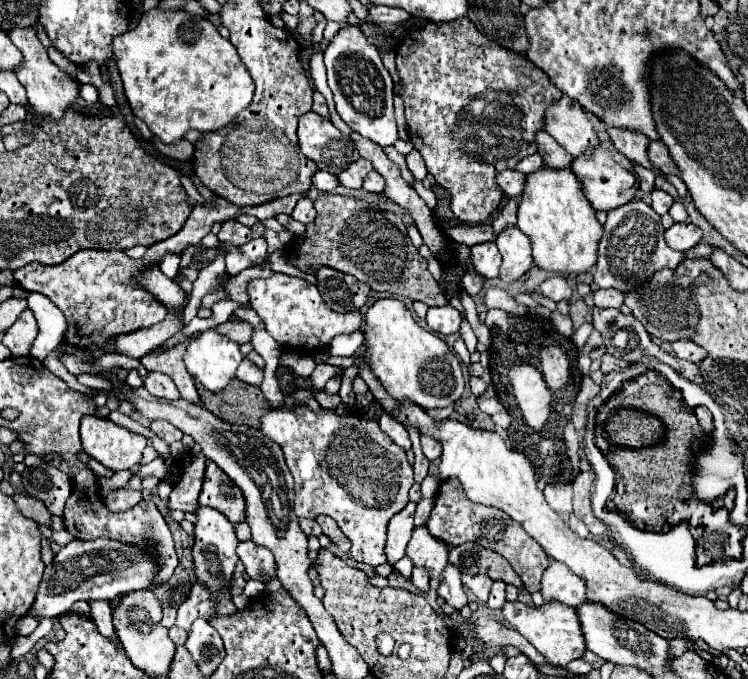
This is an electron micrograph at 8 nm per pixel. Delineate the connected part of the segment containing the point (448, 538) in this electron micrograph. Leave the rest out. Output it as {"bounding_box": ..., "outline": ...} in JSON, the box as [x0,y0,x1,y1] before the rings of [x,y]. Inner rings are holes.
{"bounding_box":[426,479,548,593],"outline":[[[446,479],[440,485],[440,489],[436,493],[436,507],[434,507],[426,527],[434,537],[446,541],[450,547],[462,545],[466,541],[476,541],[486,549],[498,551],[502,557],[506,557],[510,561],[510,565],[520,575],[522,583],[526,585],[526,589],[530,593],[540,591],[540,577],[542,577],[544,569],[548,567],[548,555],[544,553],[544,549],[522,529],[520,523],[512,521],[504,511],[500,511],[496,507],[472,503],[466,497],[458,479]]]}

